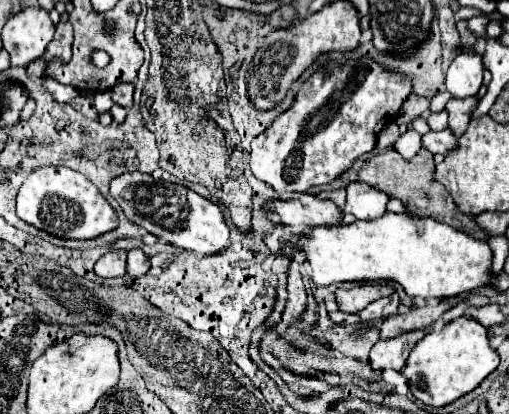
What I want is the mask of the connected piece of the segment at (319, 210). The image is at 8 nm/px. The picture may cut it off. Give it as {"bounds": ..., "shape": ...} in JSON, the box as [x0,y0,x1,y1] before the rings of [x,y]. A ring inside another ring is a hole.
{"bounds":[262,194,342,226],"shape":[[[302,194],[296,200],[268,200],[262,210],[278,216],[286,226],[336,226],[342,222],[342,210],[330,200],[318,200]]]}

